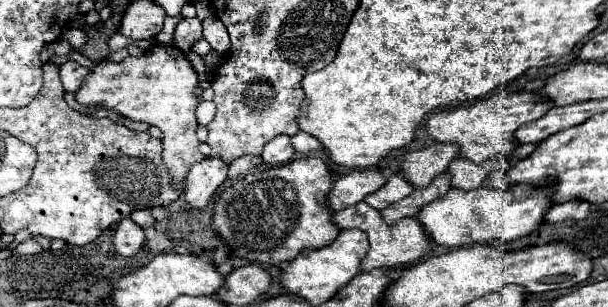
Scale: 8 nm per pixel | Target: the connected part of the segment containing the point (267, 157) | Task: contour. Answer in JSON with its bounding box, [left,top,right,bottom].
[261,135,293,165]

